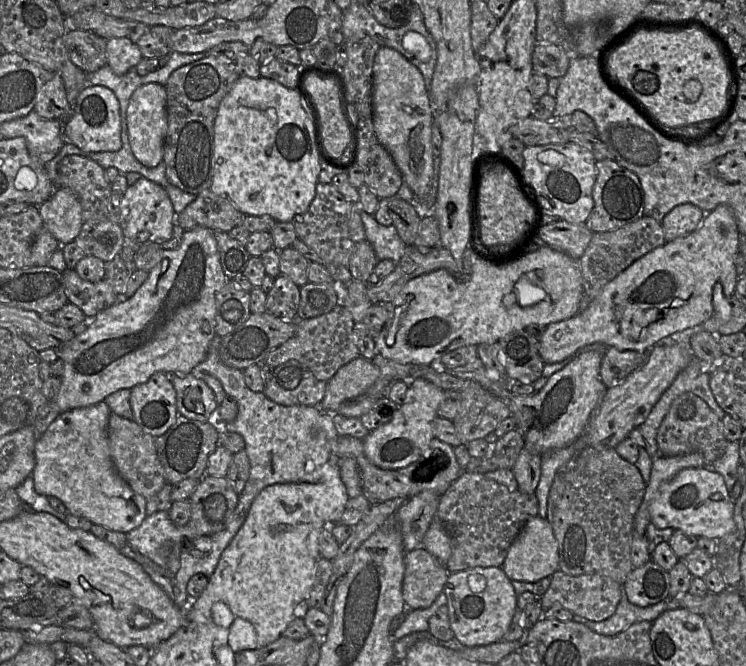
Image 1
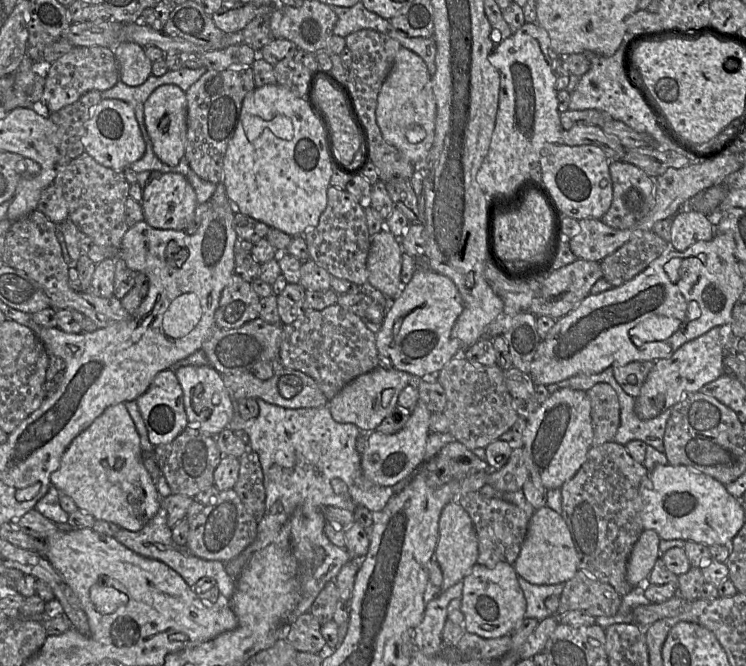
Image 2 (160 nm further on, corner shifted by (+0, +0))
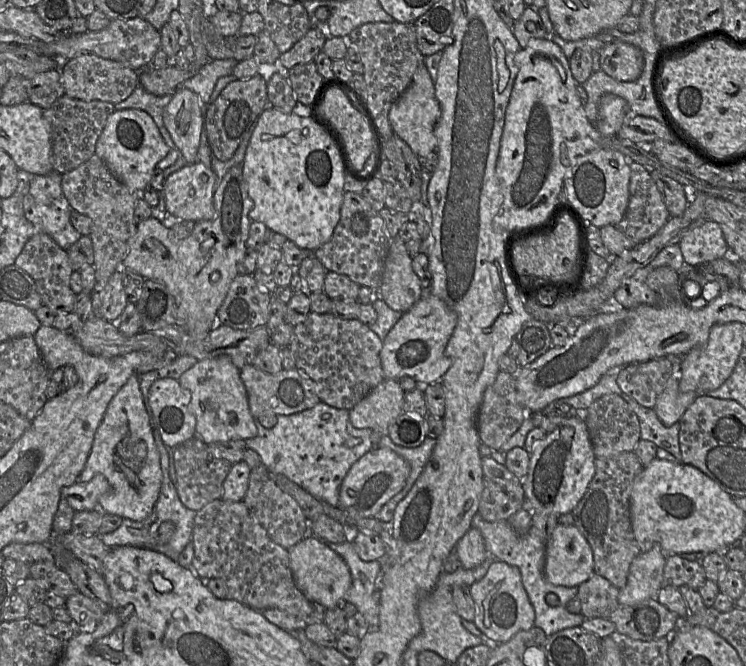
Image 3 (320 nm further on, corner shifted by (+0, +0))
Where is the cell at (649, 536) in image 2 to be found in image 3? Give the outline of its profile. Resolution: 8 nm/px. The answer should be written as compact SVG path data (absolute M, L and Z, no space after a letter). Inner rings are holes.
M656 545L647 552L639 553L632 561L627 582L619 591L620 605L633 605L649 598L656 599L659 590L663 587L663 572L667 555Z

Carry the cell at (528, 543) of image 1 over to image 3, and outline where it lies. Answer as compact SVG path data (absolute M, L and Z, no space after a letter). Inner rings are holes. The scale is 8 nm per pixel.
M557 524L546 542L546 579L557 586L578 587L593 574L593 551L587 539L574 524Z

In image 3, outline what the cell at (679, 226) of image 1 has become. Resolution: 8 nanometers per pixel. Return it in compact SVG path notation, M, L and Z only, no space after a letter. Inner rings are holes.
M710 219L686 231L679 247L688 266L701 266L730 255L720 225Z

